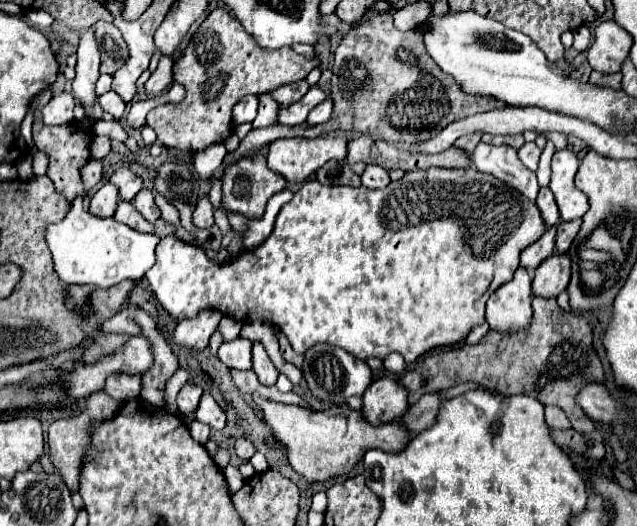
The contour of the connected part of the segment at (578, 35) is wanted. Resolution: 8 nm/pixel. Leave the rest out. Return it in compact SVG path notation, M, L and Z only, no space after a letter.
M582 26L576 28L576 30L572 31L573 33L573 47L578 50L578 52L582 52L582 50L586 50L588 46L591 44L591 33L587 26Z

